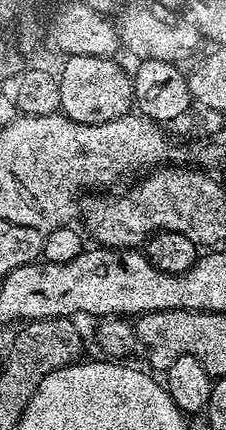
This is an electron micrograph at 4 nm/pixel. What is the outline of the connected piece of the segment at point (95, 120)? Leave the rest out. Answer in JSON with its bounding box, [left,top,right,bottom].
[59,54,134,124]

